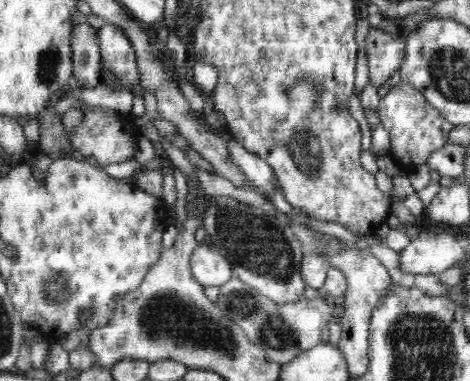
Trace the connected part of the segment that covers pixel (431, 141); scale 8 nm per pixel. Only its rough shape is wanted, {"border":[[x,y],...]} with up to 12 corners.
{"border":[[407,81],[381,99],[389,156],[425,165],[454,125]]}

